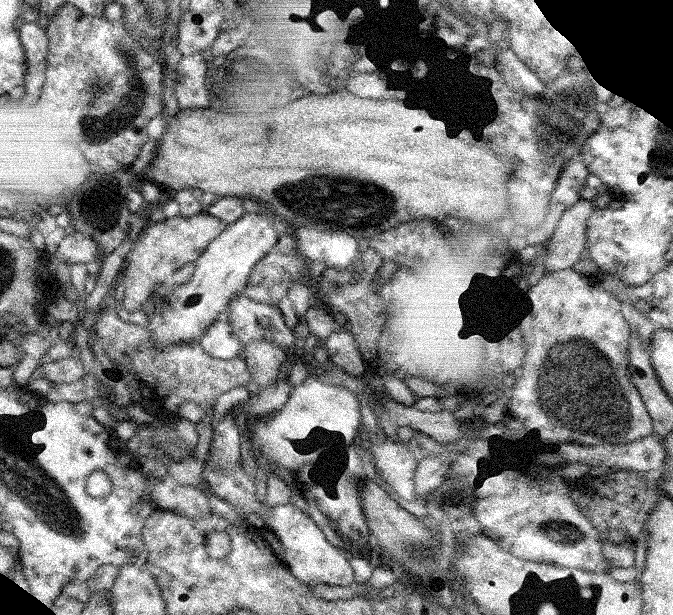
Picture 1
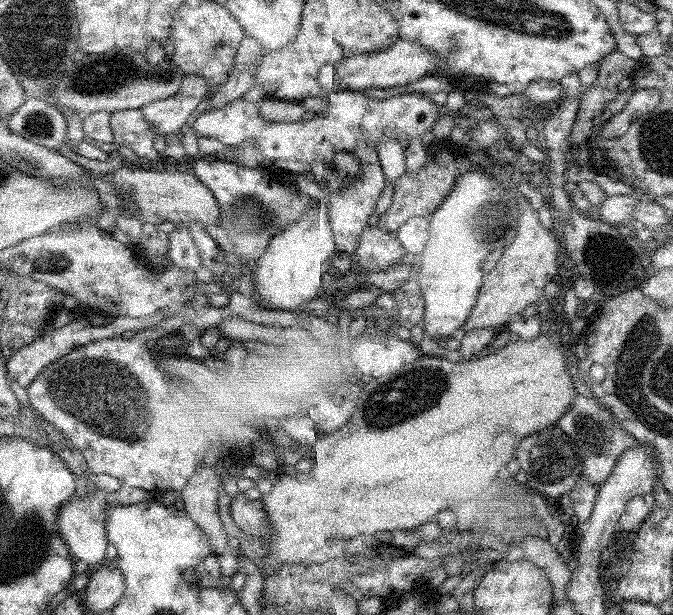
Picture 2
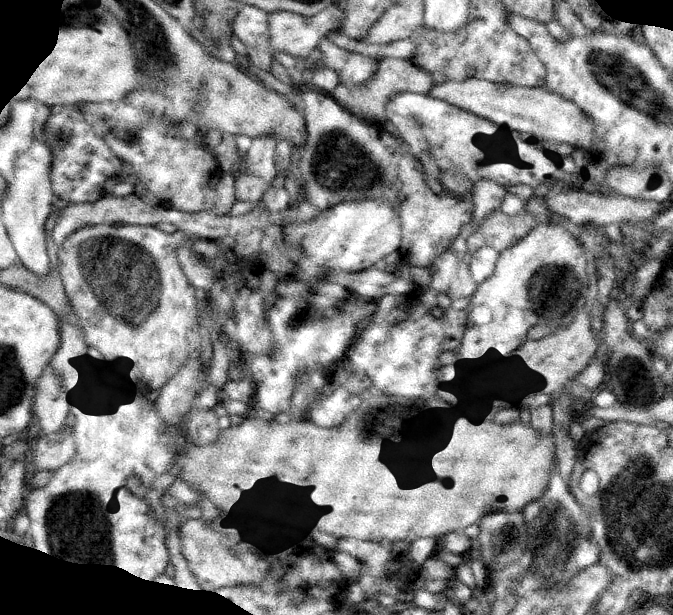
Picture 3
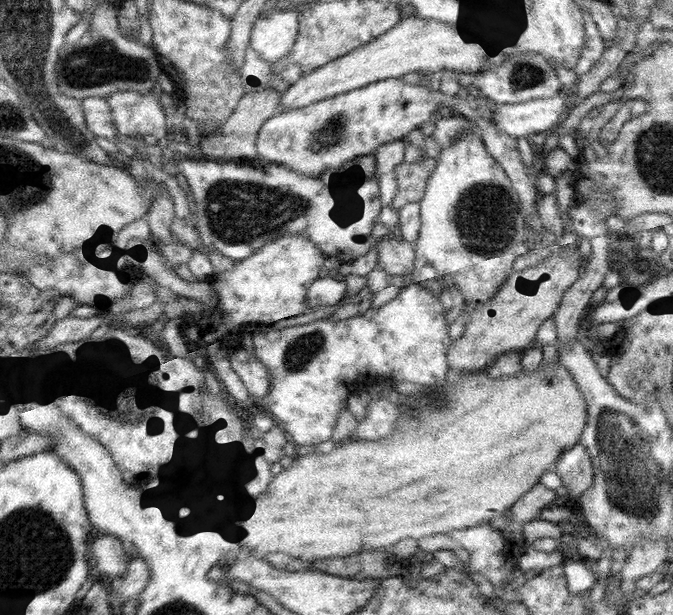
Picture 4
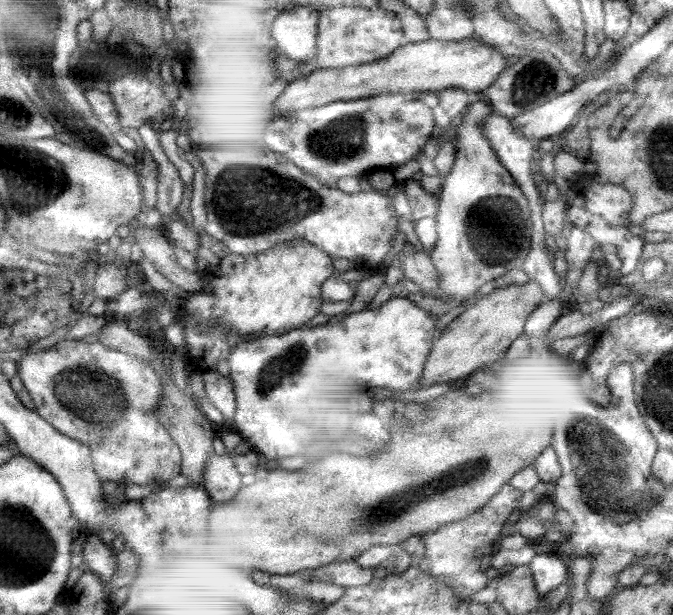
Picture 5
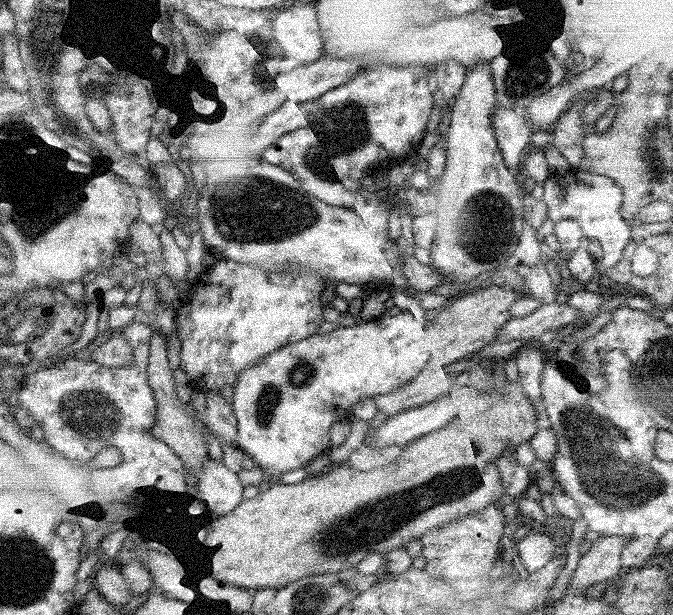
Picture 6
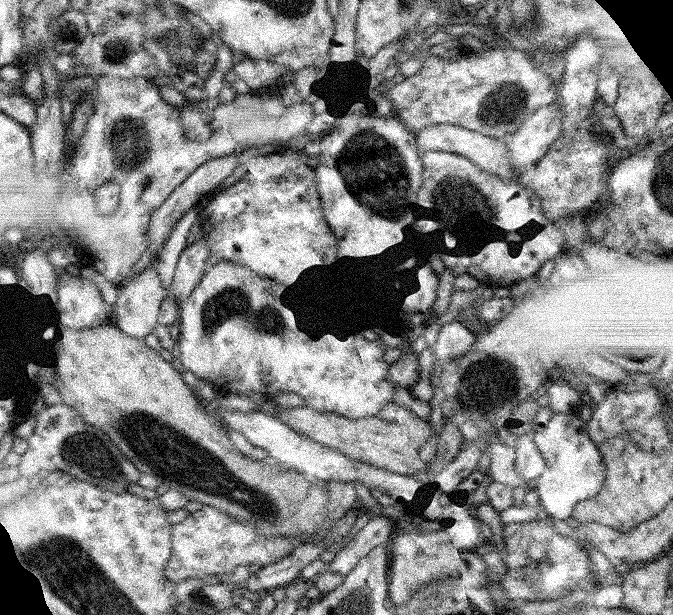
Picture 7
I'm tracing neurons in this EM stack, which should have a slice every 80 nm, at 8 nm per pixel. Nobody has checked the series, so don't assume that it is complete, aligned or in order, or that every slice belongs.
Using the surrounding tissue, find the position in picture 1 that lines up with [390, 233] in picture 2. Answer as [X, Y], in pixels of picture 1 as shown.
[242, 359]

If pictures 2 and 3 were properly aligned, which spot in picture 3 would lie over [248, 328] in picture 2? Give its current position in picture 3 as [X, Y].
[289, 265]

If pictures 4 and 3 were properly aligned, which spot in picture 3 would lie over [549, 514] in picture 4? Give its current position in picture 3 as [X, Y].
[460, 561]

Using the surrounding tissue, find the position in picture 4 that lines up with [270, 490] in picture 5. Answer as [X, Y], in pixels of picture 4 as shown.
[298, 478]

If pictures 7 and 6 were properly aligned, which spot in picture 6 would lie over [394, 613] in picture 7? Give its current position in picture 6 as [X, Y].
[612, 402]

